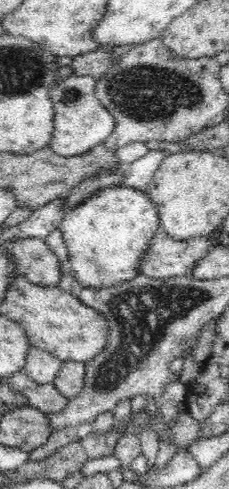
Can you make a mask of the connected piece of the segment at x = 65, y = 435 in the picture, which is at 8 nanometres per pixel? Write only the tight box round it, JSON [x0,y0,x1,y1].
[28,422,93,462]

